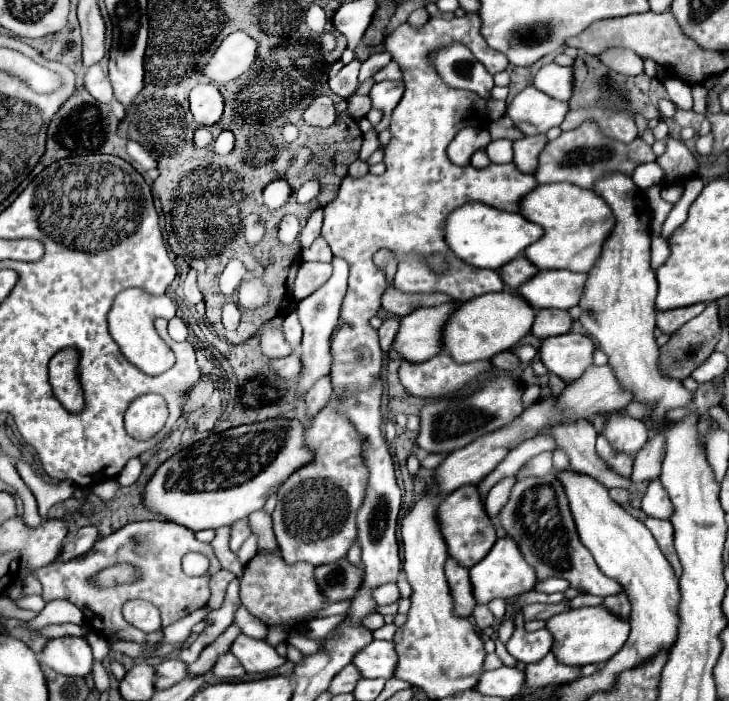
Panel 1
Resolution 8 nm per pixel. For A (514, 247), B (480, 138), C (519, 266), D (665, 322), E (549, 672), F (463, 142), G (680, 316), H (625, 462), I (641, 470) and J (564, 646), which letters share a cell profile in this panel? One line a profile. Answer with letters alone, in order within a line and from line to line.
A
B F
C
D G
E
H
I
J

